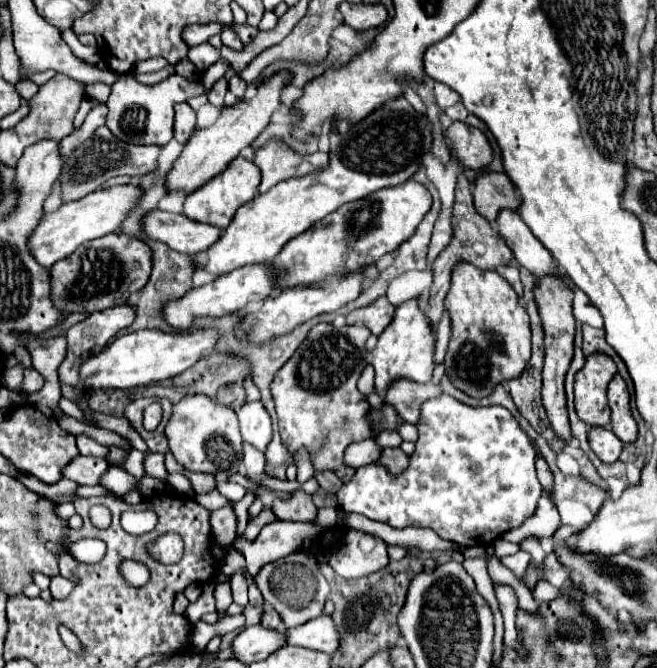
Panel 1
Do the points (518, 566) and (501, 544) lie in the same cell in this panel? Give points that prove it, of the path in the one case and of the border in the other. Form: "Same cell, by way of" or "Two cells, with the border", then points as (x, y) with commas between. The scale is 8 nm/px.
Two cells, with the border (501, 559), (511, 556), (512, 554), (516, 554), (516, 552), (519, 552), (521, 549)

